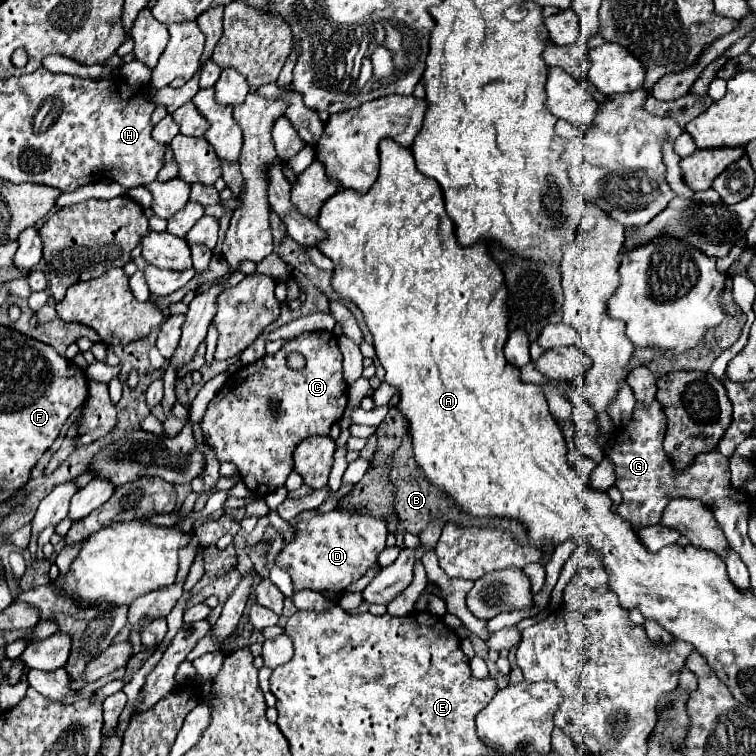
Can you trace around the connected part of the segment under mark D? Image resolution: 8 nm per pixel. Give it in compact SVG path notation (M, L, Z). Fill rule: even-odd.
M339 508L329 514L315 514L313 510L307 510L301 512L297 520L295 540L285 544L275 558L275 564L291 574L295 590L311 588L315 592L341 594L349 584L357 582L377 566L377 556L385 548L385 520L367 514L343 512Z

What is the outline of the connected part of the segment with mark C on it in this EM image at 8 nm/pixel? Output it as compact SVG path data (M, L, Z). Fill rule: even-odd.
M305 332L293 342L285 344L277 354L263 356L261 360L249 366L241 366L231 374L231 378L225 382L219 394L209 402L207 412L199 422L205 444L209 444L215 450L219 462L237 464L245 486L257 496L267 496L269 492L281 488L293 470L293 450L297 448L297 444L309 436L329 436L331 426L339 422L345 412L347 384L343 380L341 362L343 356L337 346L335 334ZM291 352L299 352L305 356L303 370L297 372L287 366L287 356Z

